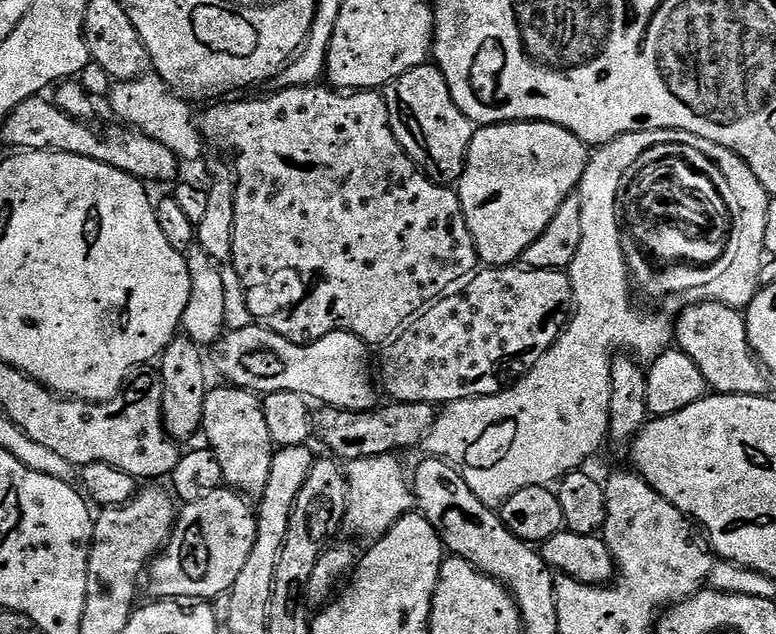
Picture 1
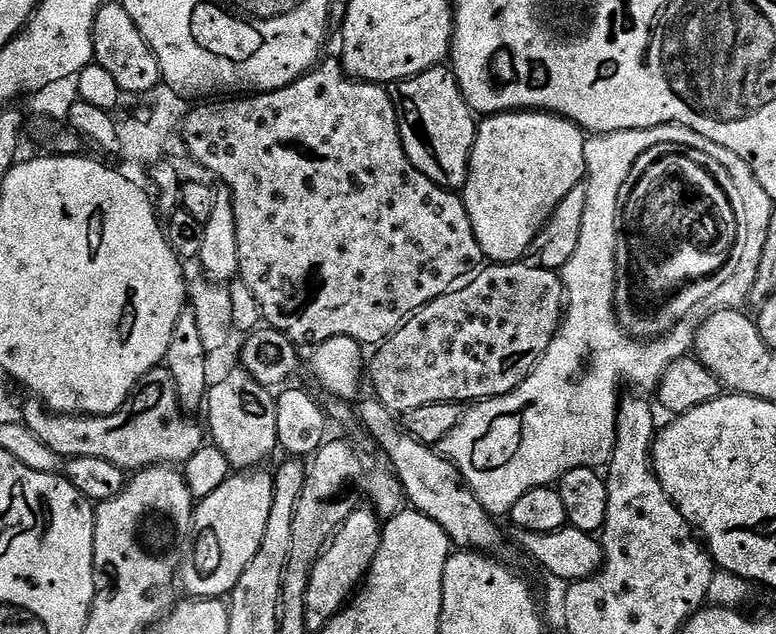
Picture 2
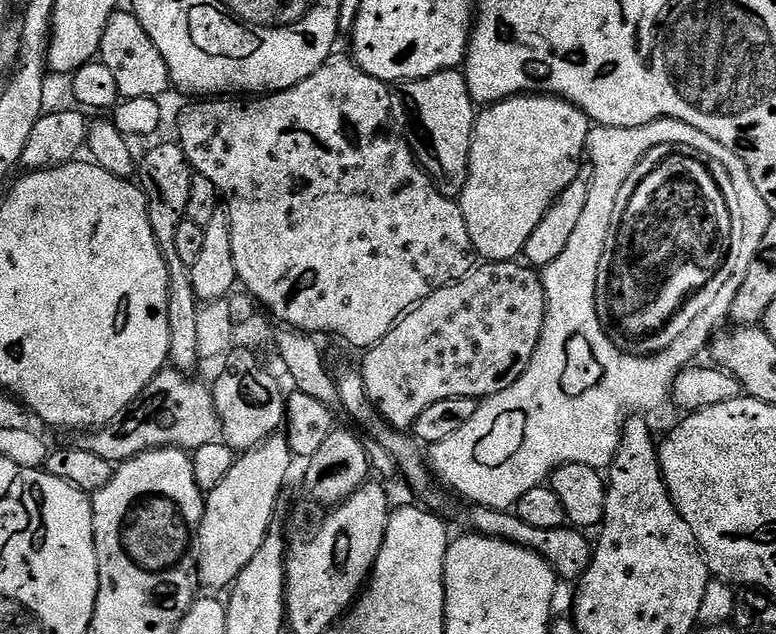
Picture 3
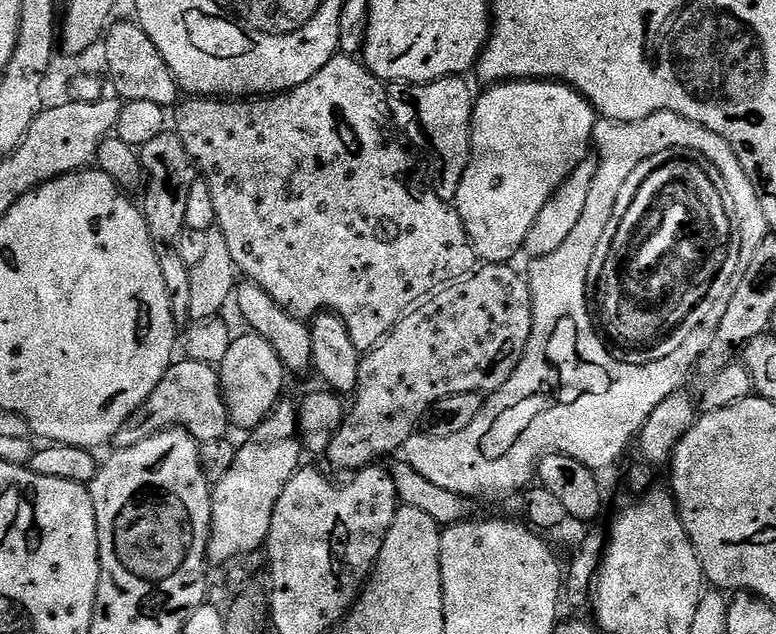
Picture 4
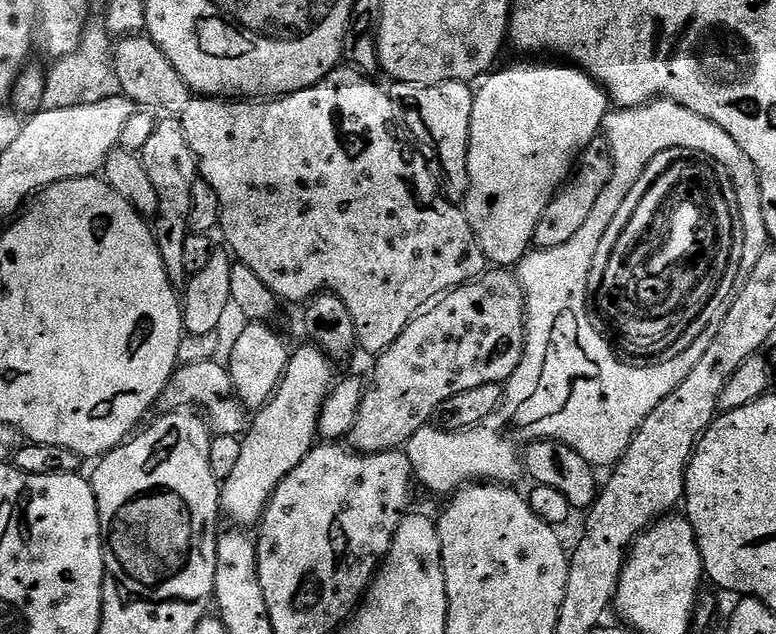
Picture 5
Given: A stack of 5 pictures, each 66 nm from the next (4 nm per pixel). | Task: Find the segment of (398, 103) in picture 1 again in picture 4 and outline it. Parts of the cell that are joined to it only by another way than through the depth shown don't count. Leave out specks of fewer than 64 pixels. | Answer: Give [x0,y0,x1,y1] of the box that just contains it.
[411,76,474,201]

